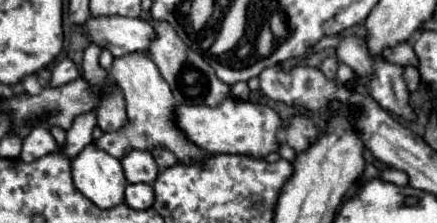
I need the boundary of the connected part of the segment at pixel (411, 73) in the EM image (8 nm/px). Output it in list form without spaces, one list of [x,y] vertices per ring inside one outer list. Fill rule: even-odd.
[[[406,65],[402,77],[404,77],[406,85],[408,85],[408,91],[416,91],[420,87],[420,74],[417,68]]]

